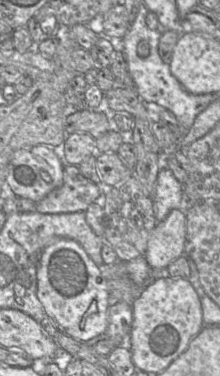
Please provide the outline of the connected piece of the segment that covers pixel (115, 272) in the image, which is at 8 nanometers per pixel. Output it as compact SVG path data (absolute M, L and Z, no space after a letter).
M121 261L109 265L104 263L99 267L106 281L110 305L122 301L132 306L144 290L144 287L130 279L124 263Z

